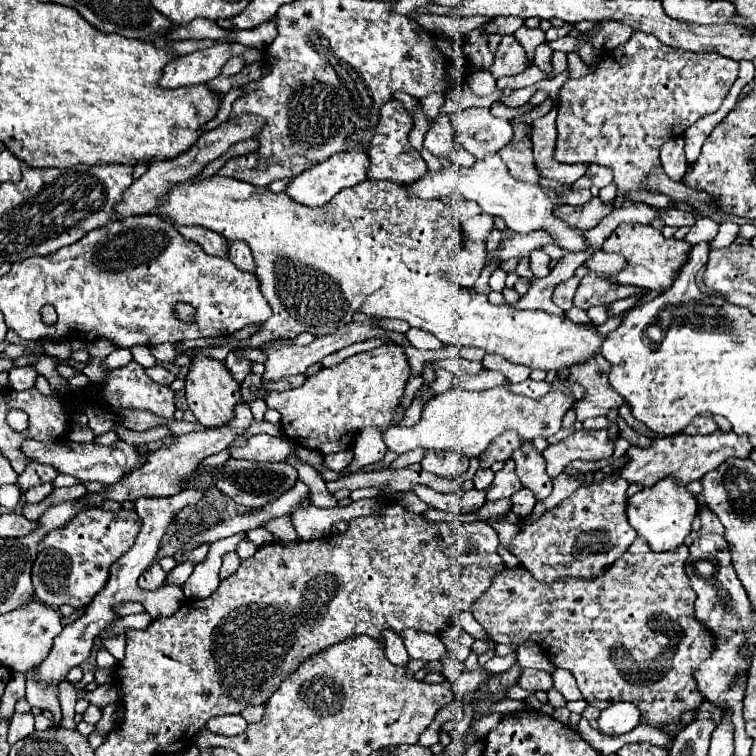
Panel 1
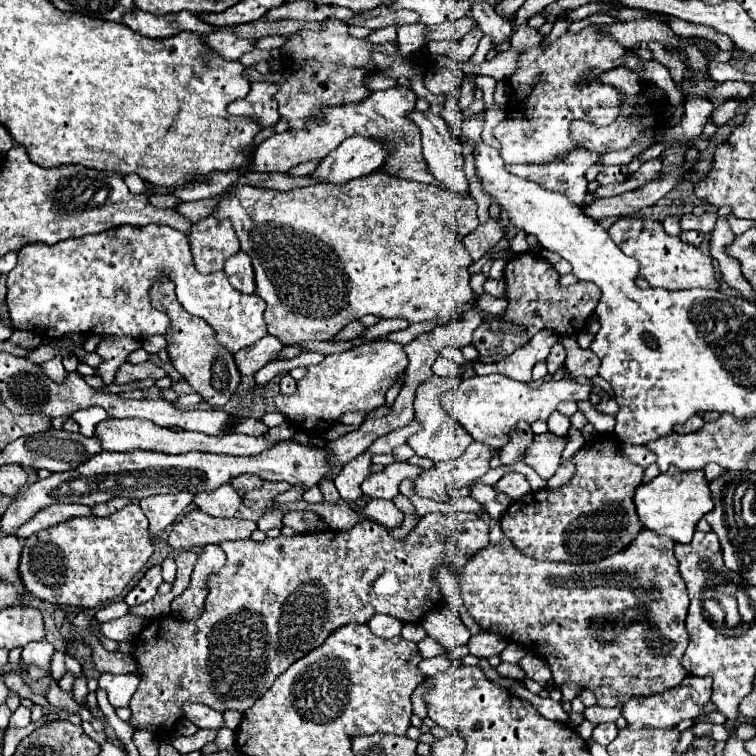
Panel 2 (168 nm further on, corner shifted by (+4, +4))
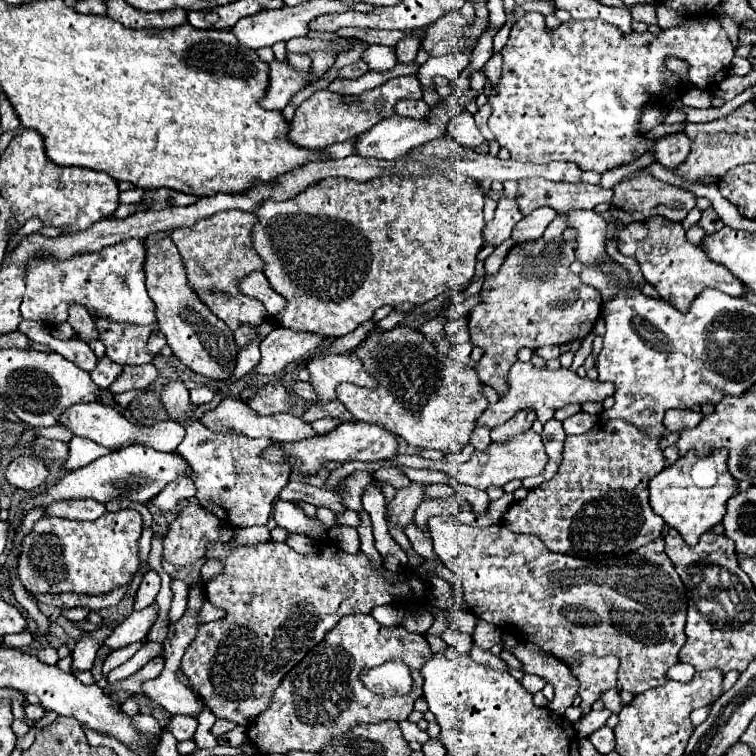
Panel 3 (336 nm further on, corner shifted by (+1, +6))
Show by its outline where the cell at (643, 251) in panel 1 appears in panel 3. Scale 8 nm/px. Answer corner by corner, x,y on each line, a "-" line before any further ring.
652,216
644,222
628,224
620,232
618,244
624,256
630,256
640,264
646,282
652,284
662,298
666,298
674,308
682,312
688,312
692,300
704,288
716,288
734,298
742,298
744,294
744,284
736,276
732,276
732,272
728,272
720,264
710,262
700,246
694,246
686,240
686,230
682,228
682,224
670,222
664,216

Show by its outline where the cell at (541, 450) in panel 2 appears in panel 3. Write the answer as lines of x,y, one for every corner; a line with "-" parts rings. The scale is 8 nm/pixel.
528,430
520,436
514,436
506,442
492,442
486,450
474,450
470,460
466,464
460,464
458,476
454,476
460,484
474,486
478,490
486,490
490,486
502,488
510,480
524,480
528,476
538,476
548,462
548,456
544,452
542,440
534,430

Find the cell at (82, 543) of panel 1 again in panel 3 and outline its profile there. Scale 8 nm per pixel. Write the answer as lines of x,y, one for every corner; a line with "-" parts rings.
136,510
104,512
94,522
42,516
22,540
18,578
30,594
106,594
116,586
132,582
138,572
140,534
142,516

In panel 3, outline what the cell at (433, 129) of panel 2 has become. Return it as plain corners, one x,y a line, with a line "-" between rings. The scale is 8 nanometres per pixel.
398,100
396,102
396,114
406,116
406,118
416,118
416,120
424,120
428,116
430,106
424,100

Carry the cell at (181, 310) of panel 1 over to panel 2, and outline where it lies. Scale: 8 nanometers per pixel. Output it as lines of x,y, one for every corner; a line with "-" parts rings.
161,278
161,282
157,282
151,288
151,304
171,318
173,326
165,334
165,338
169,342
167,352
169,352
169,358
171,358
171,364
175,366
175,370
203,398
203,402
207,402
209,406
225,406
229,402
229,398
237,392
237,386
241,382
241,374
235,366
233,354
227,352
221,344
217,344
215,334
207,322
203,322
197,316
191,316
177,302
175,286
169,278

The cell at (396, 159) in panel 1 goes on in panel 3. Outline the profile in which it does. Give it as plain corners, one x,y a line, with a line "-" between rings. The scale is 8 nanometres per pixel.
400,76
400,78
392,78
386,84
362,92
358,96
342,96
342,94
334,94
330,90
320,90
314,92
308,100
304,100
294,118
292,118
292,130
288,134
288,138
308,150
324,150
330,144
336,142
344,142
348,138
358,136
368,131
376,122
380,122
384,116
394,116
394,104
400,98
414,98
420,100
422,98
422,90
420,90
420,82
416,76

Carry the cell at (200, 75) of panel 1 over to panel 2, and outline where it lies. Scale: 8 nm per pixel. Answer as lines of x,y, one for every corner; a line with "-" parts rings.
217,30
203,38
205,46
223,60
239,60
245,52
253,50
253,40
237,38
229,30

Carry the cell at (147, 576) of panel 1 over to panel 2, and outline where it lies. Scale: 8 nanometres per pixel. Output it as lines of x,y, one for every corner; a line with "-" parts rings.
153,566
145,572
145,576
139,580
139,584
125,596
125,602
129,606
135,606
135,604
141,604
141,602
147,602
151,600
155,594
157,594
157,588
159,584
163,582
163,576
161,576
161,566

